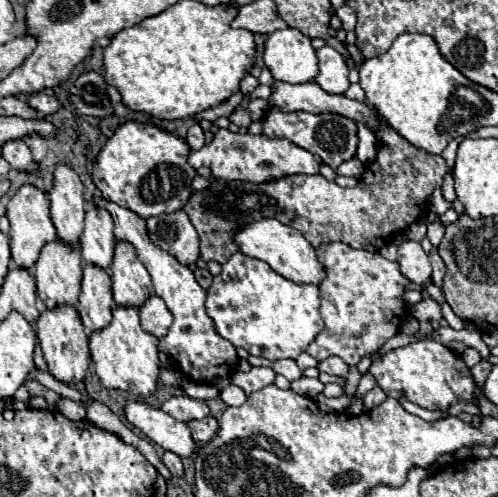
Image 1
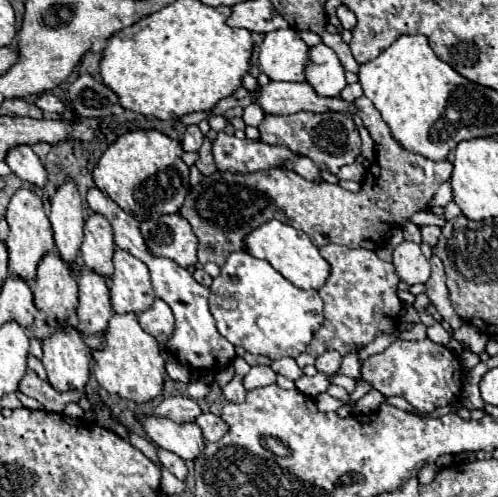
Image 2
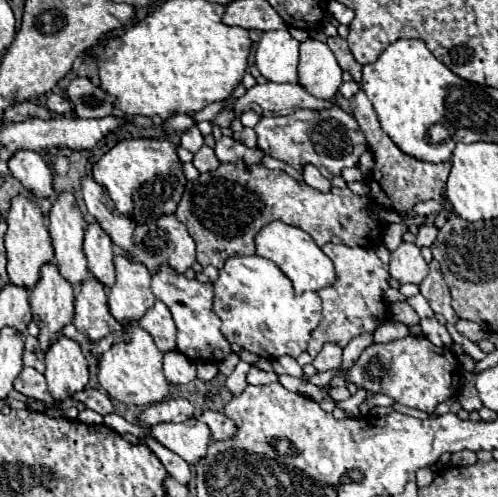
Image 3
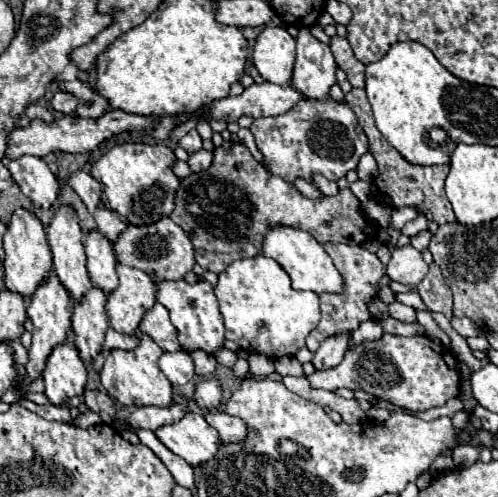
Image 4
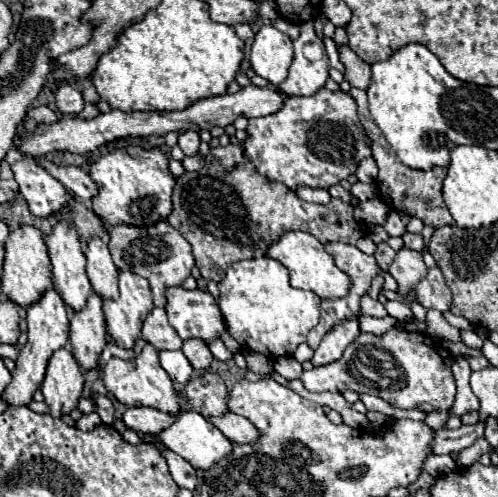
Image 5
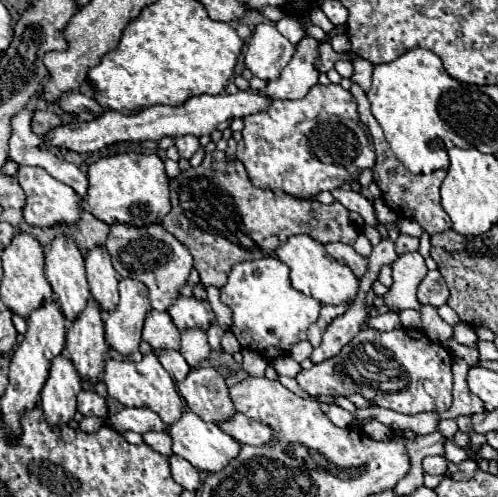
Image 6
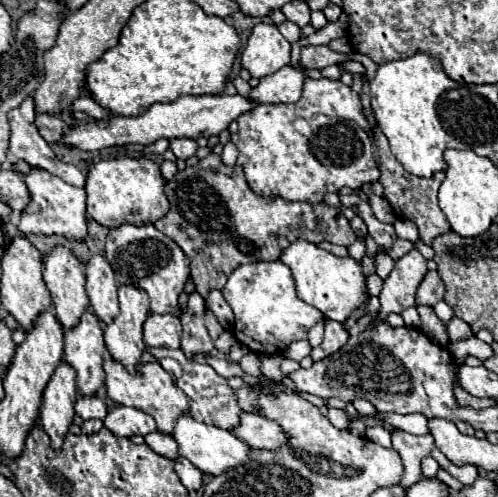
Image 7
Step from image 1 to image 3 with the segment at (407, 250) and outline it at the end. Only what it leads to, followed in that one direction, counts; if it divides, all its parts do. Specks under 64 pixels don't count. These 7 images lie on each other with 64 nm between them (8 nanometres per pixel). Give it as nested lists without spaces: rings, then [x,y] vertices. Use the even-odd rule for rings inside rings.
[[[402,242],[390,258],[390,274],[400,284],[420,284],[428,276],[428,262],[422,258],[420,248],[410,242]]]

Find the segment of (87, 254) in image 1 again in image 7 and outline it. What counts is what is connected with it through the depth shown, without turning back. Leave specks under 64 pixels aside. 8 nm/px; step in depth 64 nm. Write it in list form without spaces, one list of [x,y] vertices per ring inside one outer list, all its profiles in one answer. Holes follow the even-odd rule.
[[[96,254],[86,262],[86,292],[92,312],[106,324],[108,320],[114,320],[118,312],[118,282],[102,254]]]

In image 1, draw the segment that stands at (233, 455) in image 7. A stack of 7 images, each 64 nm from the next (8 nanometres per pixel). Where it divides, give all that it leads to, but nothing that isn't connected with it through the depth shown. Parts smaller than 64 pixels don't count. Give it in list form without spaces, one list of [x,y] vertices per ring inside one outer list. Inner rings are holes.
[[[126,402],[124,412],[128,422],[138,428],[152,442],[164,450],[172,450],[178,456],[190,456],[196,450],[192,432],[184,422],[174,420],[160,408],[154,408],[146,402]]]

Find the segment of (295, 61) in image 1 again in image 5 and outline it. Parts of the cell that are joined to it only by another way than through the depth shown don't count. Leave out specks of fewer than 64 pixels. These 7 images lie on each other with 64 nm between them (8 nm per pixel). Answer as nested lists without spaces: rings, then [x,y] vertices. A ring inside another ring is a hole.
[[[264,24],[252,44],[250,64],[254,72],[266,78],[270,84],[278,86],[288,78],[288,68],[294,60],[294,48],[290,36],[274,28],[272,24]]]

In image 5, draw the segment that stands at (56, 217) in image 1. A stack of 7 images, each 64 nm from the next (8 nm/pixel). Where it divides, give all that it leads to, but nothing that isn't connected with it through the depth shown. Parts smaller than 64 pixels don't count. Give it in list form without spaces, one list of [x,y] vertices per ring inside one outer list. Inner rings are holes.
[[[60,220],[50,236],[46,236],[46,246],[48,246],[48,254],[52,260],[52,274],[54,274],[54,288],[62,294],[64,302],[72,308],[72,310],[80,310],[84,308],[88,296],[92,294],[92,286],[90,280],[86,276],[86,256],[82,252],[82,244],[80,244],[80,236],[76,232],[76,226],[70,220]]]

